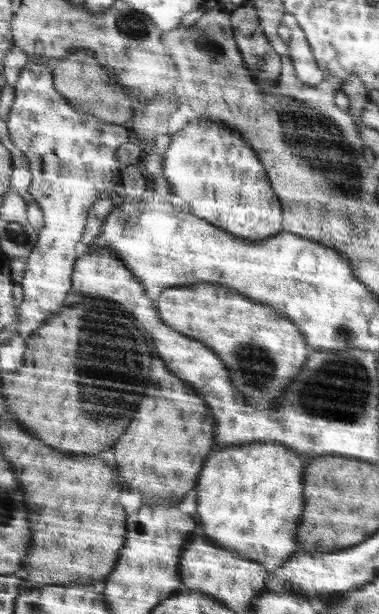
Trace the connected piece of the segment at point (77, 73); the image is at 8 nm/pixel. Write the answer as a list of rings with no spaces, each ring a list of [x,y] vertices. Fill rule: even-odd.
[[[81,50],[65,59],[60,59],[54,73],[56,88],[81,112],[88,112],[88,114],[94,114],[103,120],[117,124],[123,123],[121,116],[134,118],[136,115],[135,110],[131,108],[129,92],[123,88],[122,82],[119,82],[115,75],[108,72],[108,68],[105,68],[104,64],[100,64],[95,52]]]

